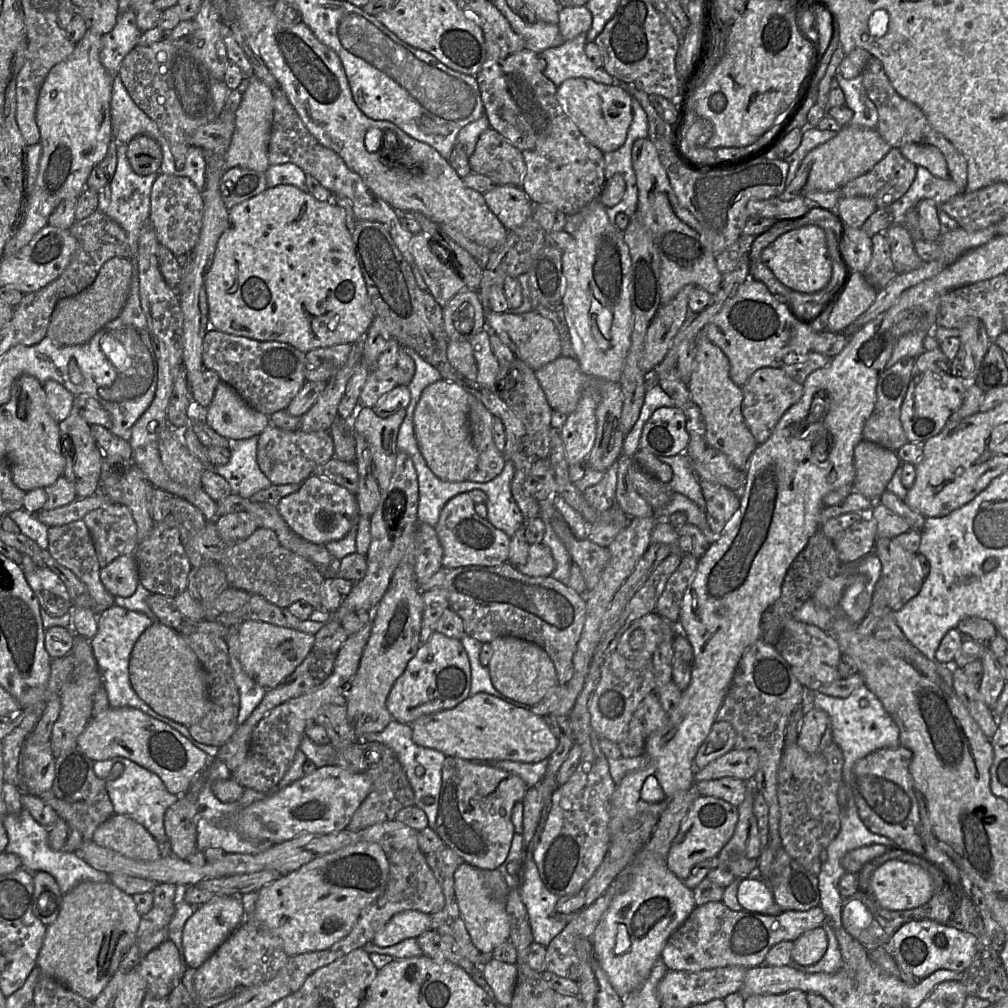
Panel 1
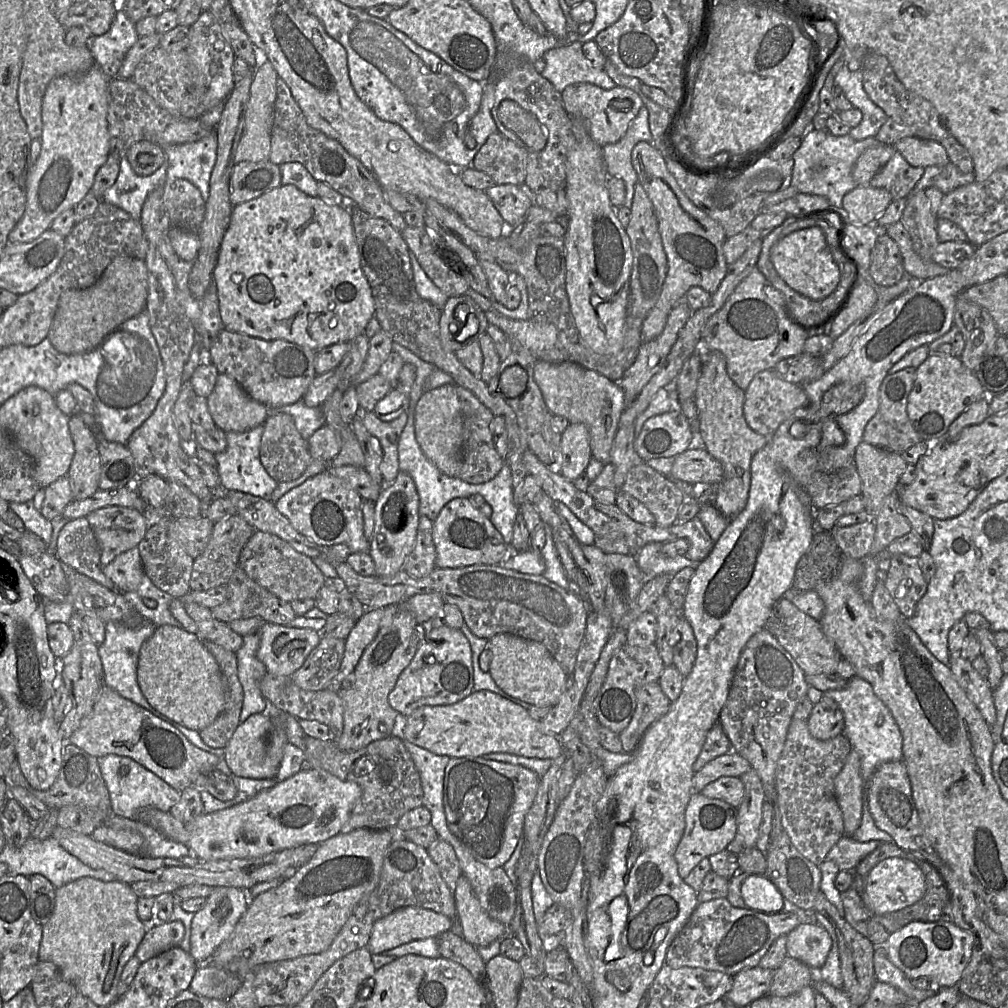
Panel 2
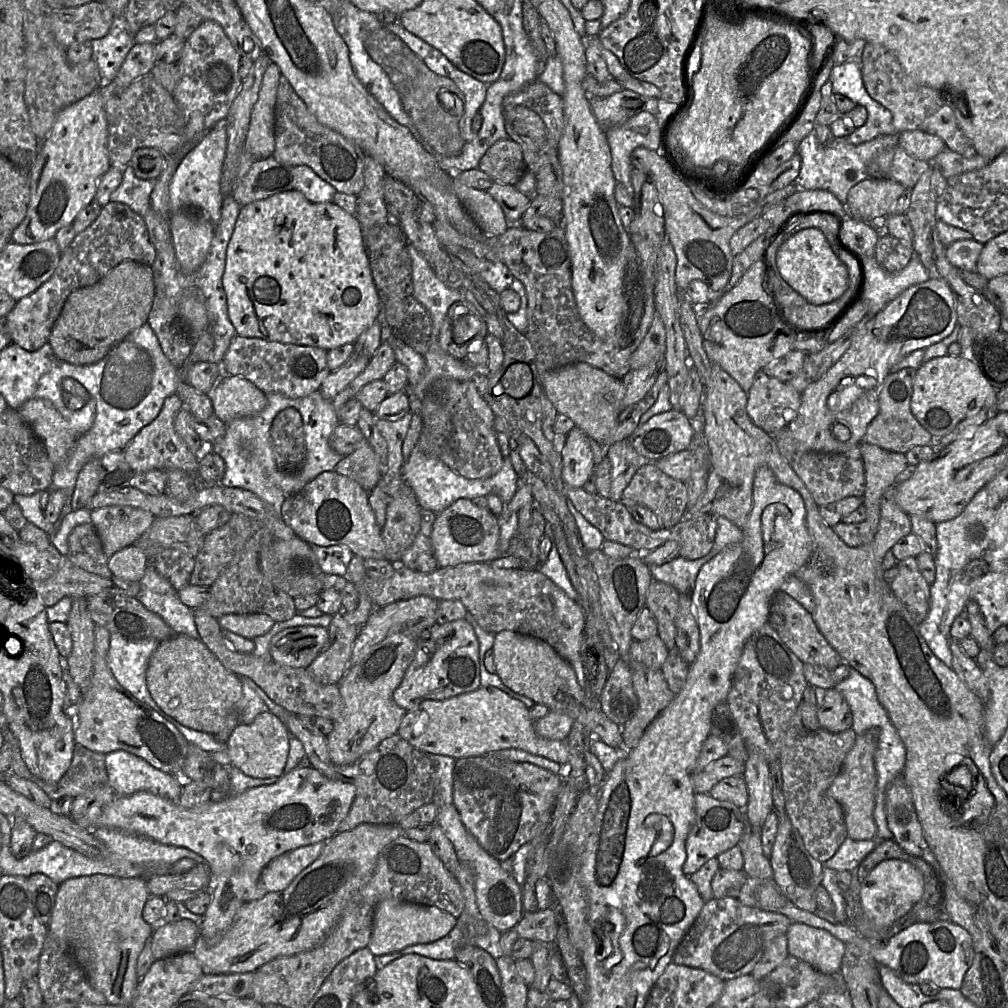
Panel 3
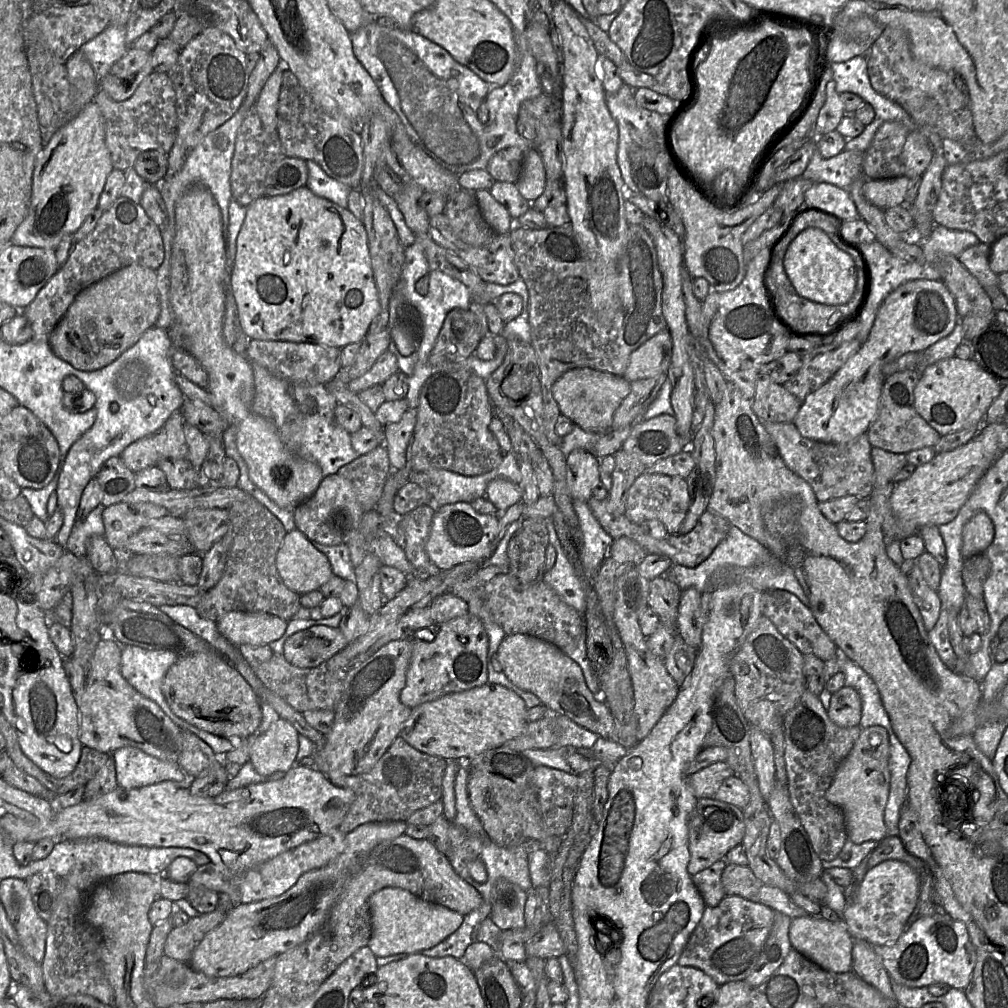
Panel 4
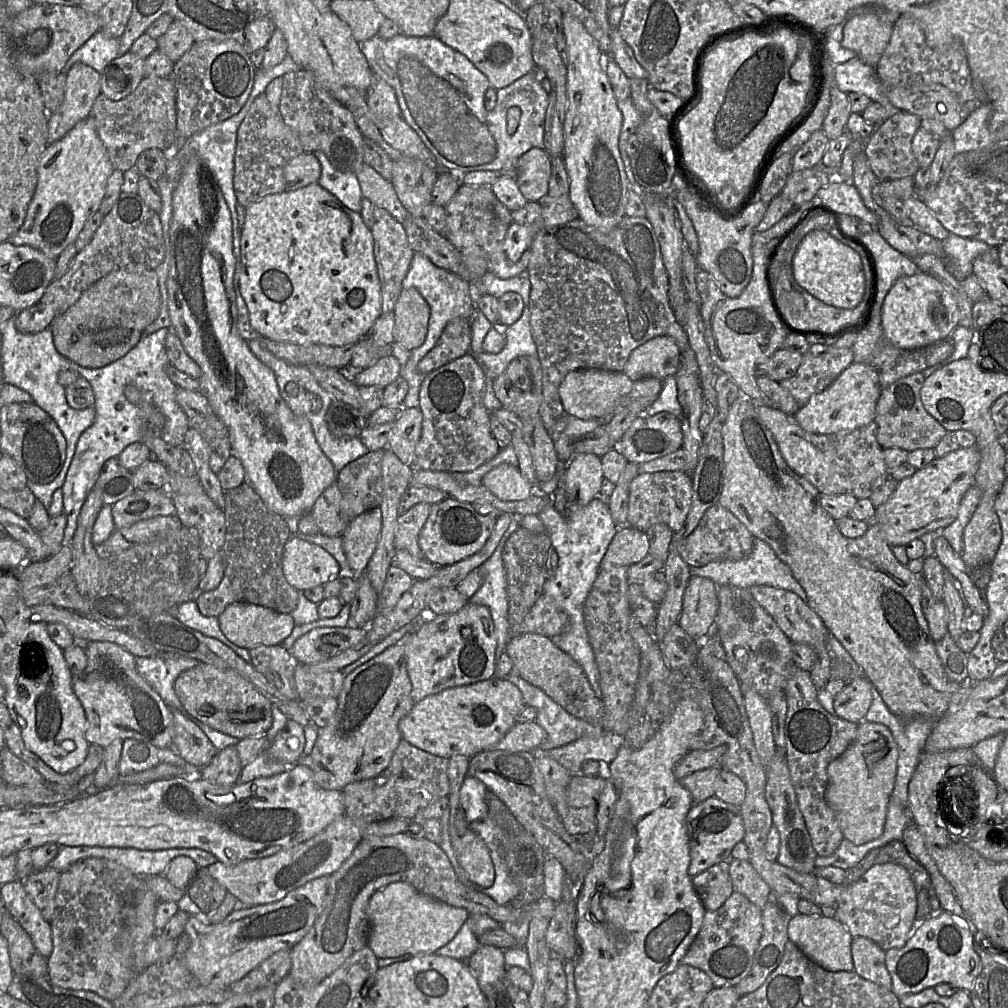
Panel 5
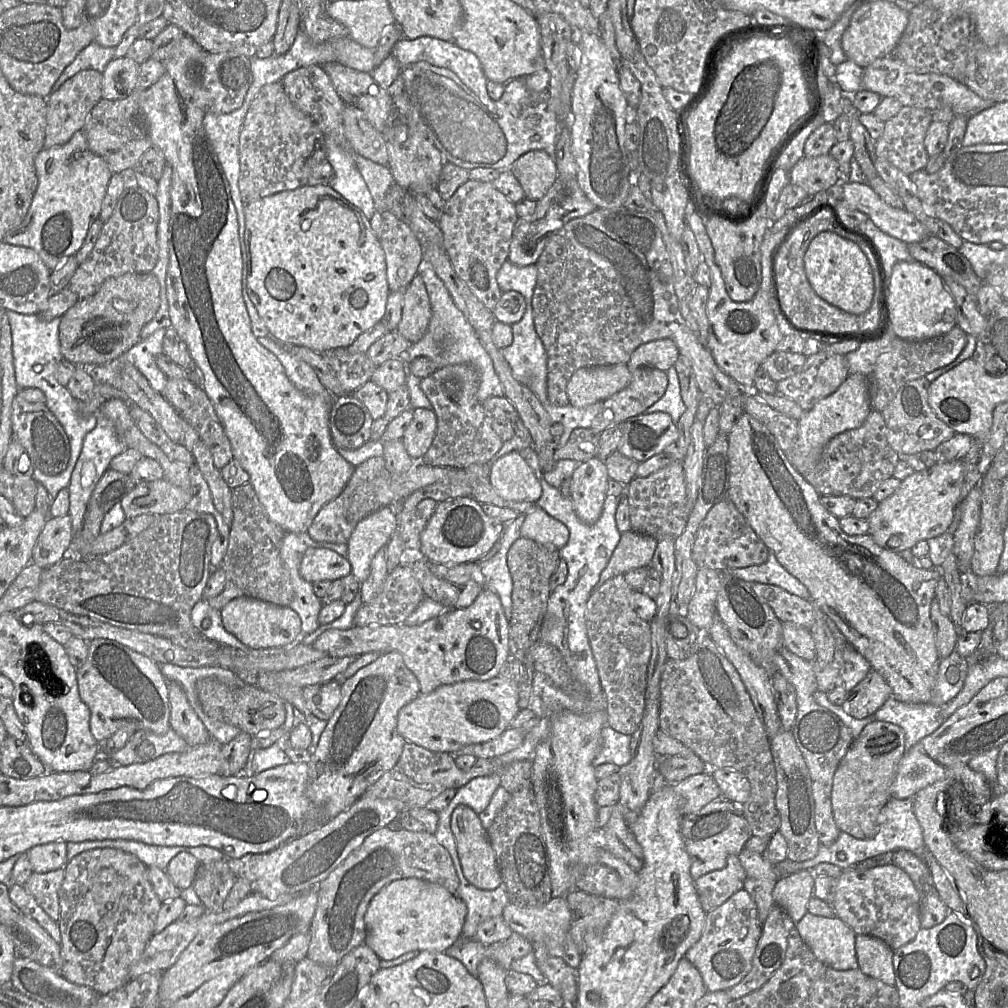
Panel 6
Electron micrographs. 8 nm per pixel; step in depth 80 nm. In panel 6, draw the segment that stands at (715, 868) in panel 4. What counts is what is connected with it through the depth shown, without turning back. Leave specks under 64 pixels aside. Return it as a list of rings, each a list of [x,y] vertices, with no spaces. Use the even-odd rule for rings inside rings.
[[[736,855],[727,858],[727,865],[722,870],[709,872],[694,880],[702,908],[706,913],[713,911],[725,903],[733,894],[743,889],[746,873]]]

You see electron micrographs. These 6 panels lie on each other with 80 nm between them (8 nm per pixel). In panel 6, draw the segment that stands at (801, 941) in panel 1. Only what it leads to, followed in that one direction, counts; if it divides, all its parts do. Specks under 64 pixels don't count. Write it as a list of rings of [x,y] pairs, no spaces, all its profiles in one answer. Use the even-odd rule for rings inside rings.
[[[807,913],[794,926],[814,956],[835,970],[858,967],[856,934],[841,919]]]

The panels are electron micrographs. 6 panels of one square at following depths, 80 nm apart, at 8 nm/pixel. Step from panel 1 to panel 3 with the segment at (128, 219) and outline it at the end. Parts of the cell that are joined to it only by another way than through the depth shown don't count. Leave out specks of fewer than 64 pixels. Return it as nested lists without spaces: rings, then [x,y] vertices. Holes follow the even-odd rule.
[[[130,165],[122,167],[122,181],[111,193],[110,201],[121,202],[143,217],[150,206],[150,194],[157,179],[139,179]]]

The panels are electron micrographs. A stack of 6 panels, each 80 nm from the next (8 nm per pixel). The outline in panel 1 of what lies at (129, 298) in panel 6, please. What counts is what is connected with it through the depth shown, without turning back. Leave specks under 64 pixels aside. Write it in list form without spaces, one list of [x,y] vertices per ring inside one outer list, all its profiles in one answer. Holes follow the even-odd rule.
[[[113,257],[100,268],[93,283],[80,293],[60,299],[51,314],[47,336],[58,346],[84,344],[121,312],[129,291],[135,262],[131,258]]]

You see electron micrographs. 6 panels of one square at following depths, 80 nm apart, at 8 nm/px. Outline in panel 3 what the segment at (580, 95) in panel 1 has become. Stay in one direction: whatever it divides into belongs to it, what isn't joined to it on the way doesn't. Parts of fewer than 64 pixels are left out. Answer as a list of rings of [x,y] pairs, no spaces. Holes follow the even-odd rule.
[[[623,89],[607,97],[590,97],[589,102],[596,120],[604,130],[607,130],[624,123],[641,111],[656,116],[659,99]]]

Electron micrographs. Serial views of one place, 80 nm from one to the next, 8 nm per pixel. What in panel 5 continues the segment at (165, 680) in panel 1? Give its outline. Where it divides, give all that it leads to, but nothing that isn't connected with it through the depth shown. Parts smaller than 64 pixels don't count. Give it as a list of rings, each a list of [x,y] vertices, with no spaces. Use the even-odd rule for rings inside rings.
[[[199,662],[177,677],[174,691],[185,713],[239,740],[265,734],[272,725],[271,703],[232,669]]]

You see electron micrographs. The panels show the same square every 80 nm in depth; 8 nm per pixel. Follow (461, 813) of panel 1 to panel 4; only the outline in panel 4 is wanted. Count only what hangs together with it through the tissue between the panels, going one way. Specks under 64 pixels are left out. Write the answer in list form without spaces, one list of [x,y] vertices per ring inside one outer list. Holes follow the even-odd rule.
[[[506,746],[486,750],[463,764],[469,770],[467,791],[471,807],[490,840],[502,847],[538,844],[549,855],[558,851],[572,824],[579,775],[536,766],[522,751]]]

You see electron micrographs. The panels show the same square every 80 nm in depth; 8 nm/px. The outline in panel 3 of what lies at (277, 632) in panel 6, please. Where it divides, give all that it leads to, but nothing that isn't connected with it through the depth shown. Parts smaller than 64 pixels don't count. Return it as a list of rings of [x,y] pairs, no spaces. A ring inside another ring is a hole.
[[[226,614],[218,619],[222,629],[252,640],[267,634],[275,623],[266,614]]]

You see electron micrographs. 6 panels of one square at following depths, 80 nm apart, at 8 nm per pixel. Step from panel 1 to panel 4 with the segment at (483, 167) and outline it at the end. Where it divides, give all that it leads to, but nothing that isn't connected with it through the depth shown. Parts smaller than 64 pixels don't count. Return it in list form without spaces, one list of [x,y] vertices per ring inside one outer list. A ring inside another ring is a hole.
[[[518,147],[502,149],[490,158],[486,171],[495,181],[516,183],[521,173],[524,154]]]

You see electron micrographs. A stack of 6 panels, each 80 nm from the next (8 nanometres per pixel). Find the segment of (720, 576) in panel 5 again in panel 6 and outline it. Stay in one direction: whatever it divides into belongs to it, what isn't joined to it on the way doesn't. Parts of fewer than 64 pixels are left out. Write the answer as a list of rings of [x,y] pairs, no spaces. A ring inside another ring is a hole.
[[[770,551],[763,564],[732,569],[730,573],[749,583],[759,582],[774,585],[804,600],[809,599],[807,588],[792,576]]]

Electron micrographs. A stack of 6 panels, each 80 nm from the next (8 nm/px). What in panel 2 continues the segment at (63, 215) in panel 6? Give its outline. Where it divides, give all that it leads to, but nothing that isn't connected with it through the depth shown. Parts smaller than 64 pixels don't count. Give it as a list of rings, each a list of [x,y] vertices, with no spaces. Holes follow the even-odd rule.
[[[97,65],[79,76],[63,75],[47,86],[42,102],[43,131],[41,153],[31,167],[26,181],[26,207],[24,214],[8,235],[8,244],[27,243],[49,229],[52,221],[63,211],[74,209],[90,191],[97,170],[111,153],[108,129],[110,79]]]

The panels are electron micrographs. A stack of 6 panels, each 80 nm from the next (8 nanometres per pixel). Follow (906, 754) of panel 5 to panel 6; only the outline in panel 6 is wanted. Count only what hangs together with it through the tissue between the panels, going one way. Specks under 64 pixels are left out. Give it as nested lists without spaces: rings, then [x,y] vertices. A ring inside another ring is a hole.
[[[890,698],[873,715],[874,721],[899,726],[905,737],[905,750],[934,732],[942,723],[941,707],[930,703],[909,704]]]

